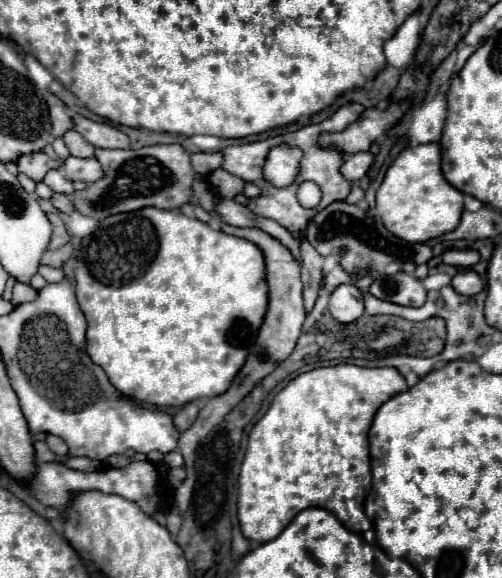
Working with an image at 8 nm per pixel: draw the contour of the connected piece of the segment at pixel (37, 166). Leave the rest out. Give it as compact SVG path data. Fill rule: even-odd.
M42 150L20 156L20 172L24 172L26 176L30 176L34 182L40 182L44 178L44 174L48 170L52 170L52 168L56 168L56 170L62 168L62 162L50 158Z

